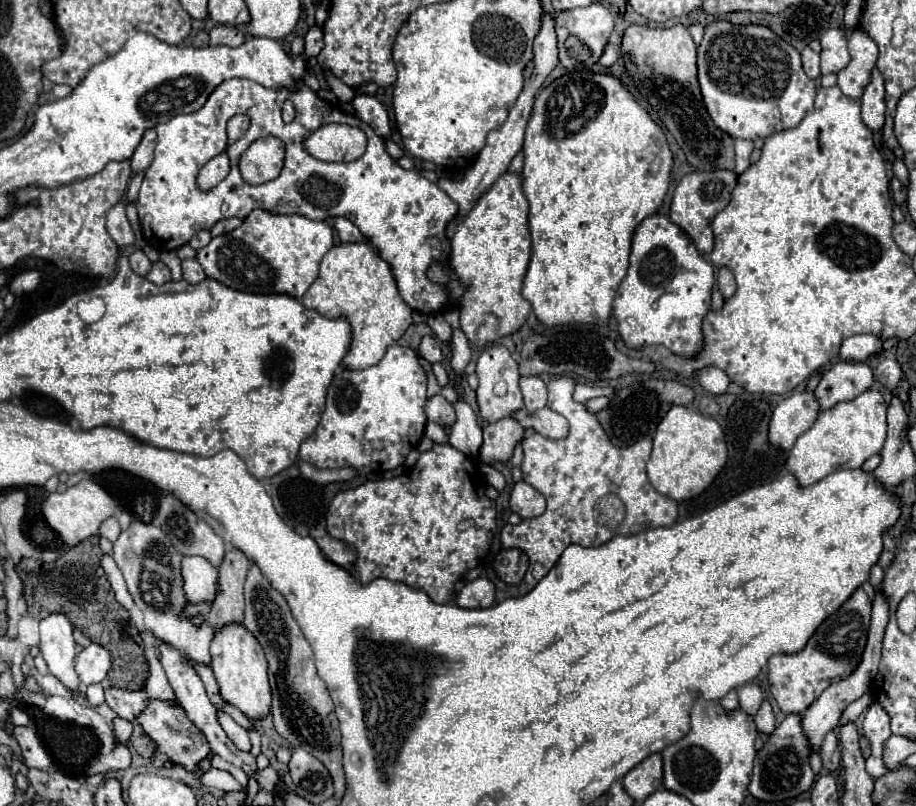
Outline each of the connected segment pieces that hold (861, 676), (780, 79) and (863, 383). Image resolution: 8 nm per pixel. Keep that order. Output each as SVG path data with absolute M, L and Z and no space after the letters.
M881 593L875 595L873 599L873 613L871 613L871 629L869 629L869 637L867 637L867 645L865 645L865 651L863 651L863 659L859 663L859 669L855 669L855 673L851 673L851 677L839 681L839 683L831 683L823 695L819 699L815 699L811 703L811 707L801 715L801 727L803 727L803 735L805 739L809 741L809 749L811 749L811 757L809 757L809 765L815 773L821 771L821 757L819 757L819 751L821 751L821 745L823 745L823 739L825 735L835 729L835 725L839 723L841 719L841 713L843 709L857 701L863 693L867 693L871 689L871 681L873 677L877 675L877 667L879 667L879 659L881 659L881 639L883 639L883 633L885 633L885 627L887 627L887 621L889 621L889 609L887 609L887 601Z
M717 21L705 29L705 37L697 47L697 53L699 85L707 113L711 115L715 125L729 133L733 139L765 139L775 131L797 127L799 121L813 109L815 81L805 75L799 51L763 25L731 25Z
M839 361L819 381L815 397L821 409L831 409L835 403L855 399L873 385L873 371L867 363Z

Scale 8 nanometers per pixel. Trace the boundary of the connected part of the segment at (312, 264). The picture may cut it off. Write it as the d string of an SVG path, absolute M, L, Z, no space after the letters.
M255 209L241 227L237 227L231 233L213 237L211 243L197 251L197 261L205 269L207 277L217 279L219 283L247 291L257 295L271 295L271 293L287 293L297 299L305 295L305 291L313 285L313 281L319 275L319 265L323 255L333 247L333 229L325 221L313 221L303 215L277 215L267 209Z

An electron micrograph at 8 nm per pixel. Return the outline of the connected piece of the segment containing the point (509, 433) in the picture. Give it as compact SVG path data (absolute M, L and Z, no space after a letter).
M499 419L483 427L483 445L479 449L479 459L483 463L509 461L513 457L515 443L523 437L523 427L515 419Z

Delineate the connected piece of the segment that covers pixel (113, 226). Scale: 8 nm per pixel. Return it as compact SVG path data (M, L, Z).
M119 201L117 205L113 205L107 211L107 231L109 231L109 235L113 237L113 241L119 247L131 245L135 241L135 235L133 235L133 229L129 225L129 219L127 219L127 213L125 213L125 203L123 201Z

